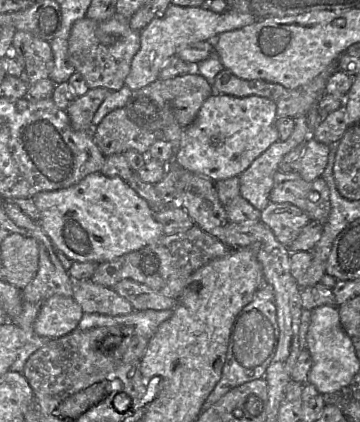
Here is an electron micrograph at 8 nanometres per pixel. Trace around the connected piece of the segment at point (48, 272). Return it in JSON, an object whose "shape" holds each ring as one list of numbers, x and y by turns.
{"shape":[[35,222,34,228,27,230,27,235,38,243,39,263,34,279,21,290,23,302,42,304,54,295,72,297,74,280,59,261,55,247,40,224]]}

